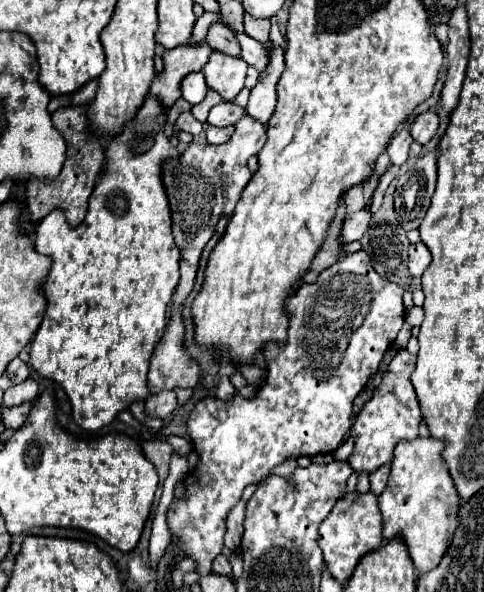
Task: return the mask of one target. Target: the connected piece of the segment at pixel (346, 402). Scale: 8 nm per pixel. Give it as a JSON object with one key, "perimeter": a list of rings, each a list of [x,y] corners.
{"perimeter":[[[364,251],[342,257],[332,267],[320,271],[312,283],[298,287],[286,299],[284,305],[290,319],[288,341],[284,347],[278,347],[278,343],[264,345],[262,353],[268,365],[266,383],[256,391],[254,399],[244,399],[240,395],[228,401],[206,397],[196,403],[186,427],[200,459],[196,469],[184,479],[182,499],[170,503],[166,523],[182,557],[194,559],[200,575],[208,575],[212,571],[212,561],[222,553],[226,515],[240,501],[246,485],[266,479],[270,471],[286,459],[298,459],[302,455],[314,457],[320,453],[332,453],[340,447],[354,425],[352,403],[356,395],[378,371],[386,349],[402,329],[406,311],[402,295],[404,289],[400,285],[382,279],[372,269]]]}

